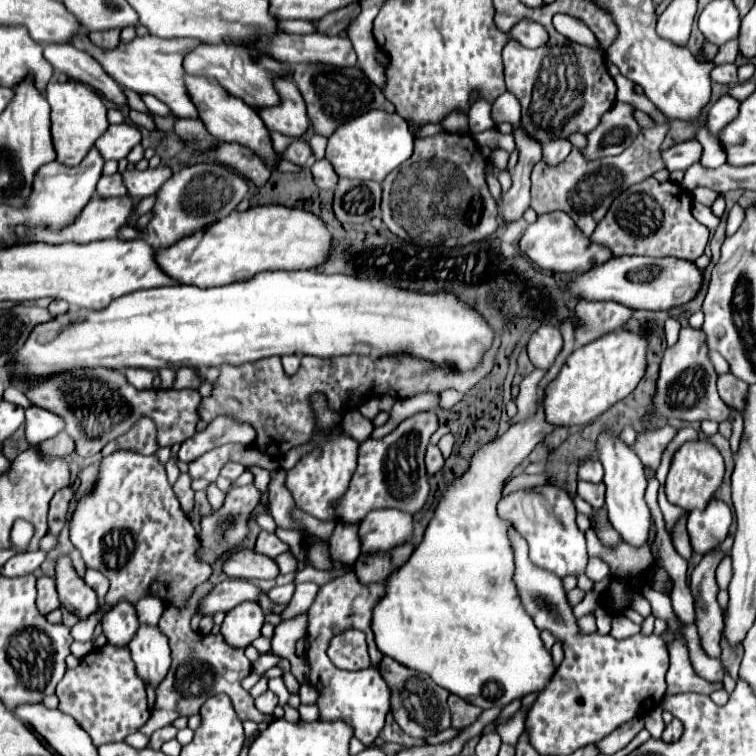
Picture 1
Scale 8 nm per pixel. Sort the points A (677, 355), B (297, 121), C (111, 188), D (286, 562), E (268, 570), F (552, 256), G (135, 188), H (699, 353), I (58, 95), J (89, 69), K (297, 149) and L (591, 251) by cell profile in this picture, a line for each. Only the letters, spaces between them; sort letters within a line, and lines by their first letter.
A H
B
C
D
E
F L
G
I
J
K

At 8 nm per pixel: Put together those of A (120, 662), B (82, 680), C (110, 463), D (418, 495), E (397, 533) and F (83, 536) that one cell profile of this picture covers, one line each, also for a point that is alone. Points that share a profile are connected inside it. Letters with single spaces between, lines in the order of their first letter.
A B
C F
D
E

